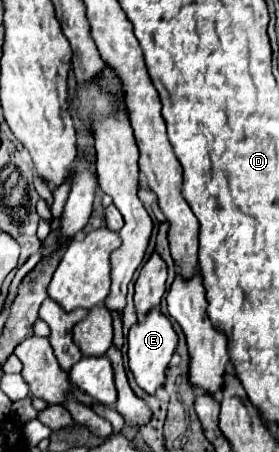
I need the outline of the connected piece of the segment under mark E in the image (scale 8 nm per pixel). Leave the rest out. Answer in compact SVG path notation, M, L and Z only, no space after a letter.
M152 308L148 312L148 316L144 316L144 320L136 322L130 328L130 334L128 334L128 368L134 374L136 384L144 392L154 394L164 384L164 372L168 368L170 356L174 354L176 342L178 342L178 336L172 328L172 322L168 316L164 316L160 312L160 308Z

